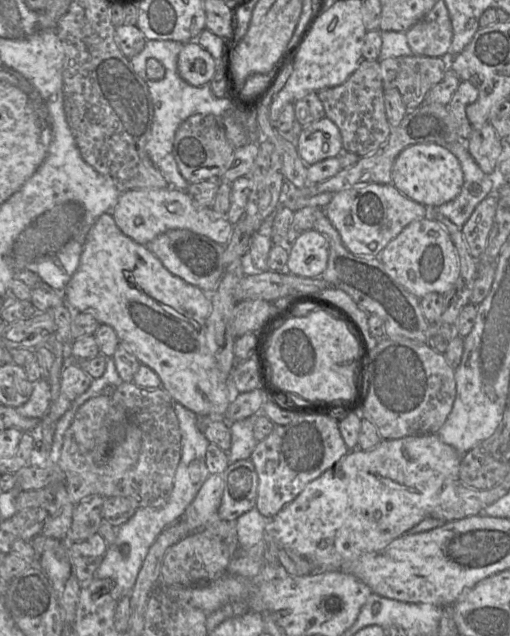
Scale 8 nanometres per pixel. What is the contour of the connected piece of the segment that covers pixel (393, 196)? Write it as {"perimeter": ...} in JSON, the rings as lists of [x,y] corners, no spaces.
{"perimeter":[[[371,183],[335,193],[324,213],[351,253],[375,258],[408,224],[430,216],[430,209],[403,195],[392,183]]]}

